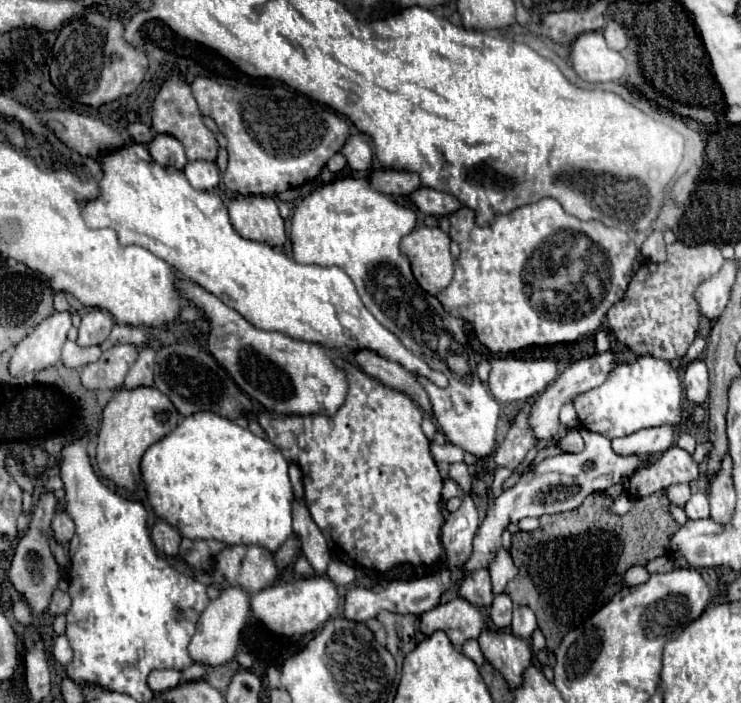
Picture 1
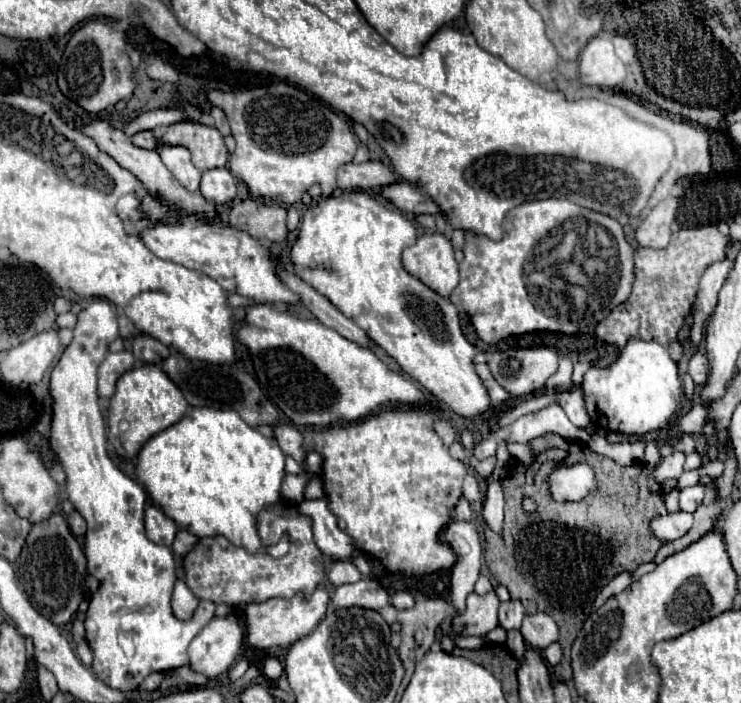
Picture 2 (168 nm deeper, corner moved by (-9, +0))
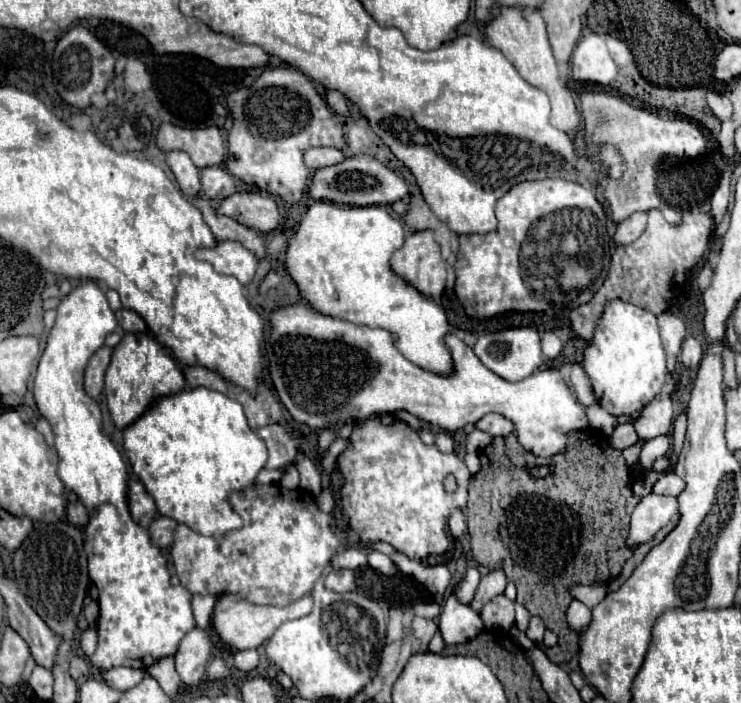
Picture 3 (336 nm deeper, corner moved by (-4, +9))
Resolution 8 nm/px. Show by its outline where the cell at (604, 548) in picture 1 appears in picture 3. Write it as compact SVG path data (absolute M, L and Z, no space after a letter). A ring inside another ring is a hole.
M594 430L572 434L568 440L568 450L556 458L550 458L550 466L554 466L554 470L544 478L532 478L528 472L510 464L508 456L504 454L502 438L494 438L494 442L480 452L480 462L480 472L472 474L470 478L466 508L472 556L488 570L500 568L508 574L508 580L512 580L518 588L516 602L524 604L532 616L542 618L546 628L558 634L558 648L566 660L570 660L578 654L578 634L566 626L566 608L572 602L568 588L576 584L592 586L610 582L620 574L624 562L632 556L632 548L628 548L624 540L628 536L630 514L640 502L640 496L632 494L630 490L630 468L626 466L622 452L614 450L608 438Z

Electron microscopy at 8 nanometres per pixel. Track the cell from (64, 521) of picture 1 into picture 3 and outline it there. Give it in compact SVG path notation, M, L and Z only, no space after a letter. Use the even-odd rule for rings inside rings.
M70 502L68 504L68 522L74 526L86 526L88 512L82 502Z

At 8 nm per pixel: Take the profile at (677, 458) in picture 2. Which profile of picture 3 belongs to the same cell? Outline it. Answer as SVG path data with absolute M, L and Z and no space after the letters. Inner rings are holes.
M656 436L656 438L652 438L652 440L644 440L638 462L640 462L640 466L650 468L652 462L654 462L656 458L666 456L668 450L670 450L670 440L668 440L666 436Z

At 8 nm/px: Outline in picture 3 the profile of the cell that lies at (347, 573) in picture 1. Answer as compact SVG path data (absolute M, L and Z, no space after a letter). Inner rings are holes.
M370 552L370 554L368 554L368 562L370 562L370 566L372 566L374 570L382 572L384 576L394 576L394 574L398 574L396 564L394 564L386 554L382 554L382 552Z

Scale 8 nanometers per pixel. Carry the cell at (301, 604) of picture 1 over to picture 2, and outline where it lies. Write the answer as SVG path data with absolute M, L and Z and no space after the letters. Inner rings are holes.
M317 587L311 597L305 599L303 593L291 597L291 599L267 599L263 603L251 603L245 609L247 617L247 639L249 645L259 649L271 649L271 647L289 647L301 637L309 635L319 621L325 617L327 607L331 603L331 595L325 587Z

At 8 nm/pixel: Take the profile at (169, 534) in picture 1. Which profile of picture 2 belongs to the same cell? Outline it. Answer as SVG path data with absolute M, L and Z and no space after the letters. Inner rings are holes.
M149 505L145 509L145 531L153 543L171 547L175 541L175 535L177 535L177 525L159 507Z

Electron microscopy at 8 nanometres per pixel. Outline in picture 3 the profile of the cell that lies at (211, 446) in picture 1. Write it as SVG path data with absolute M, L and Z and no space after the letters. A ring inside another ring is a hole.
M202 386L156 398L138 420L124 428L124 452L132 472L154 498L158 514L212 538L226 536L240 528L240 516L228 506L228 494L250 486L268 460L268 450L250 430L240 402Z

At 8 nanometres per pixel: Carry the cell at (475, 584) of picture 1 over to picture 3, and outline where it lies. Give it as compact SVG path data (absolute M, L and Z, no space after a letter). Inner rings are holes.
M466 568L466 574L460 582L456 582L452 586L452 594L462 602L462 604L470 604L472 598L474 598L474 592L478 588L478 582L480 582L480 572L476 568Z

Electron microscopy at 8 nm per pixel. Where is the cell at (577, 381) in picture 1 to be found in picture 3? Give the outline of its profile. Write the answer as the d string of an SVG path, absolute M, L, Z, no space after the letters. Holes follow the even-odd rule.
M486 414L476 422L476 428L482 432L488 432L490 436L508 436L514 430L512 422L508 422L500 414Z

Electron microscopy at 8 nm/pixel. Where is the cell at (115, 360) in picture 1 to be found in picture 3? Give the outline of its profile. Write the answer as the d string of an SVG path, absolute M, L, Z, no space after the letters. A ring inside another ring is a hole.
M102 346L90 360L86 366L86 374L84 374L84 392L90 398L96 398L102 392L104 386L104 372L110 364L112 358L112 348Z

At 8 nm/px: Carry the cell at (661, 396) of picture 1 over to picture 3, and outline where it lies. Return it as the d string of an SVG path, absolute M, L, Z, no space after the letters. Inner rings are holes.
M610 300L604 304L596 320L594 336L590 338L582 366L592 380L594 394L604 410L614 416L636 414L662 388L666 378L666 356L658 336L656 316L624 300Z

